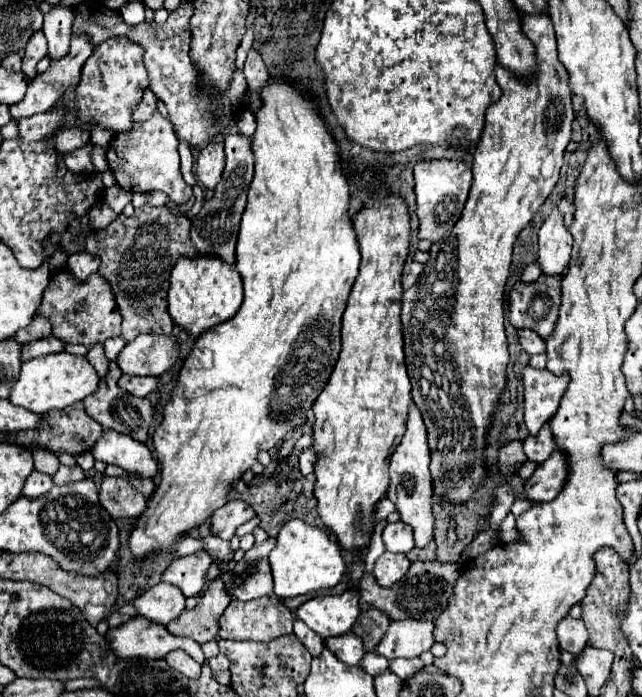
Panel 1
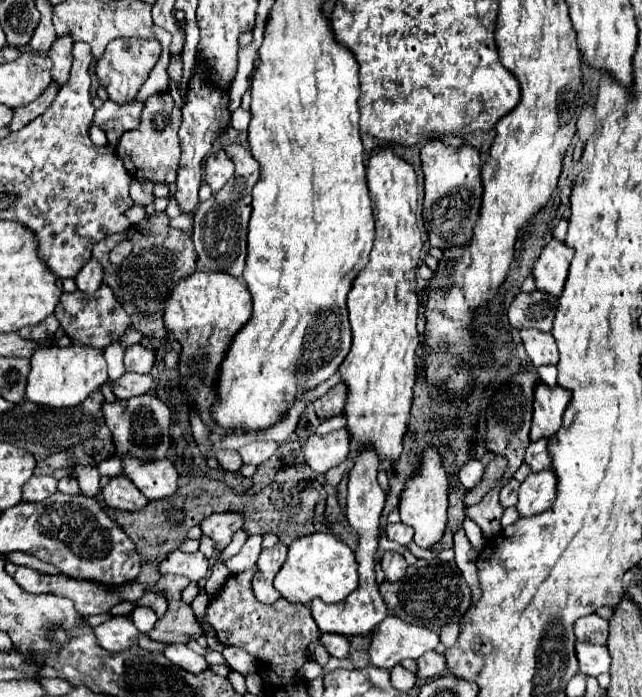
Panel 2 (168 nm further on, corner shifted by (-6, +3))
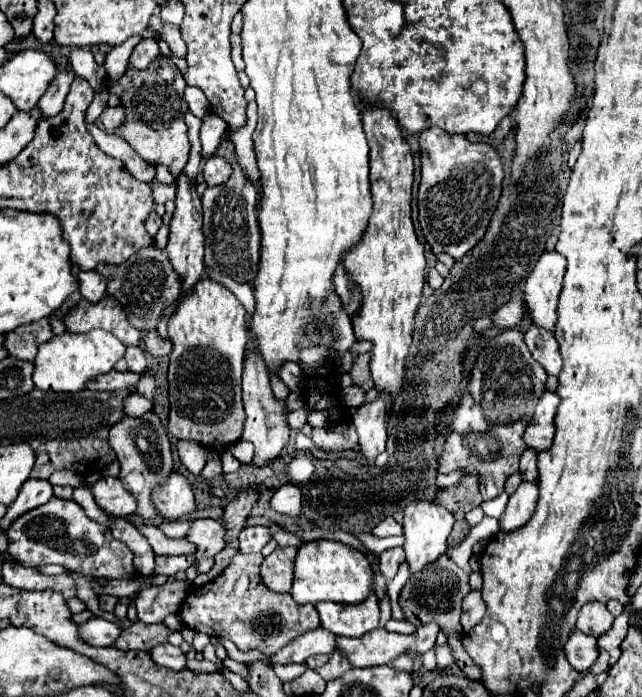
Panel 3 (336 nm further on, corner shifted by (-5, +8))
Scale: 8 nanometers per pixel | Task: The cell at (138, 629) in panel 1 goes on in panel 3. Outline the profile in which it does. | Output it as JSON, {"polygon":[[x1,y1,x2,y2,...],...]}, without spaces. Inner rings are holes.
{"polygon":[[93,617,87,623,79,625,81,639,85,639,93,647,111,647,115,639,119,639,121,631,123,629,117,623,101,619,101,617]]}

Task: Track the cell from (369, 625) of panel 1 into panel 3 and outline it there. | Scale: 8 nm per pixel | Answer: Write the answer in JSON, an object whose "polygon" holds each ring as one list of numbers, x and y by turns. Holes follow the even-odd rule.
{"polygon":[[335,651,335,653,329,657,327,665,319,667,319,669,317,669,317,673,319,673,325,681,331,681,331,679,341,677,341,675,343,675,343,673,347,673,349,669,351,669,351,665,347,663,347,659,343,659,343,655,339,655,339,651]]}

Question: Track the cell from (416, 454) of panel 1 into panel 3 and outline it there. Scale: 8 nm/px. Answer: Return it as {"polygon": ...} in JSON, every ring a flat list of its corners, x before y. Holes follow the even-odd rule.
{"polygon":[[415,499,413,503,409,503,405,507,405,517,403,517,403,529,405,529,405,553,407,553,407,561,411,567,411,573,421,571,425,565,433,563,439,555,445,553,447,549,447,537,451,533,455,519,451,513,447,513,445,507,439,507,433,501,427,499]]}

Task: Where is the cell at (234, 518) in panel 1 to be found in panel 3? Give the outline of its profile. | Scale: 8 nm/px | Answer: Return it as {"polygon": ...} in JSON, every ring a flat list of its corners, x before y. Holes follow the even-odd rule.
{"polygon":[[195,519,187,539,197,545,197,559,215,557,225,545,225,527,215,519]]}

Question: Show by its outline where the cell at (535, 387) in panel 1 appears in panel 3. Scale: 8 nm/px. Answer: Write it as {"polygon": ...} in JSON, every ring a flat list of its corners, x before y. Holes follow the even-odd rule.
{"polygon":[[545,391,537,403,535,415,525,429,525,443,527,447,533,447,535,451,549,449,555,435,555,411,559,407,559,395,553,391]]}

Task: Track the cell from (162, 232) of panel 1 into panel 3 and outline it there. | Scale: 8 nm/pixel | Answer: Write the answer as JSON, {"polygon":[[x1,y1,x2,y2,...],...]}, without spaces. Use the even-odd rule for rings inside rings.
{"polygon":[[155,245,143,247,139,253,133,255,133,259,127,259,121,265,99,263,95,271,107,279,107,293,123,305,127,313,127,321,139,331,157,329,161,313,179,299,181,283,183,283,179,275,175,275,175,269,167,259,167,251,157,249]]}

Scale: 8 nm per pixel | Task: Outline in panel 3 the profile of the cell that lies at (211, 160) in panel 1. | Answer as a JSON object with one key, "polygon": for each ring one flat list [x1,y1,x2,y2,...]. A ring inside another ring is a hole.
{"polygon":[[213,155,211,159,205,161,203,175,205,175,205,181,207,181,209,187,223,185,229,179,229,175,231,175,231,163,225,157]]}

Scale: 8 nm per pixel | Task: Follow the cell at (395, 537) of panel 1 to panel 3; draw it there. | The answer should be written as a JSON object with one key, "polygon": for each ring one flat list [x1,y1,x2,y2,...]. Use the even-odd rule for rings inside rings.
{"polygon":[[385,517,375,529,373,529,375,537,389,537,389,535,403,535,403,527,393,519,393,517]]}

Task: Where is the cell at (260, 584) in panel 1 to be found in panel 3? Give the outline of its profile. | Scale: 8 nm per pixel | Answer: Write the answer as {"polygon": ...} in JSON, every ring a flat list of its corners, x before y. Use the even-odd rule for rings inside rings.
{"polygon":[[277,547,261,565,261,579,269,591,287,593,293,581,293,561,295,547]]}

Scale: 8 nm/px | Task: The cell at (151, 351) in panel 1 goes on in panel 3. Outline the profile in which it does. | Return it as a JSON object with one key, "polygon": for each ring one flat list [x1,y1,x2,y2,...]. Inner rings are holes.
{"polygon":[[127,347,125,361,127,361,127,369,129,371,143,373,147,369,147,357,145,357,143,347]]}

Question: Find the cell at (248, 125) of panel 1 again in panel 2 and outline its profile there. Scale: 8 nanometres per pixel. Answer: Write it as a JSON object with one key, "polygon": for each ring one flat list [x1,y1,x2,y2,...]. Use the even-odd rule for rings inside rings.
{"polygon":[[238,108,236,112,232,112,230,124,232,124,232,128,236,128,238,132,242,132,242,134,244,134,244,132,248,130,248,124,250,124,250,110]]}

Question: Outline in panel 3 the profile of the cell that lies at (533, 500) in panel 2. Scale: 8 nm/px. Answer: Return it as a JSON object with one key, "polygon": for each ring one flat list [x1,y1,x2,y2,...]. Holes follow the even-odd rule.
{"polygon":[[523,481,517,487,517,491,509,497,507,509,499,519,501,531,513,531,513,529,523,527,531,519,535,507,537,507,537,499,539,499,537,481]]}

